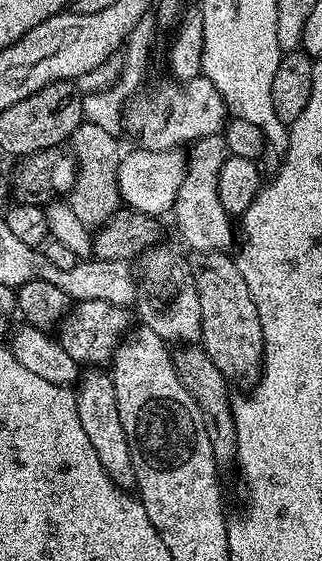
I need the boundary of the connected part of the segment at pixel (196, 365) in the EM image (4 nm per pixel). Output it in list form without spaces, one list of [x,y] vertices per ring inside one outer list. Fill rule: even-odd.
[[[181,345],[178,351],[172,352],[173,368],[187,393],[199,405],[199,413],[203,417],[203,429],[207,429],[207,437],[211,441],[211,449],[218,464],[232,464],[237,457],[237,430],[233,420],[233,399],[229,395],[230,384],[215,361],[200,345]],[[229,386],[229,387],[228,387]]]

